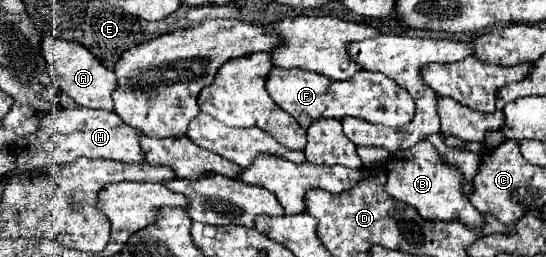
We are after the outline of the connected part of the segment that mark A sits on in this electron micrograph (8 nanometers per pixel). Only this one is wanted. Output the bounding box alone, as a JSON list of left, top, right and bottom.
[44,37,116,111]

